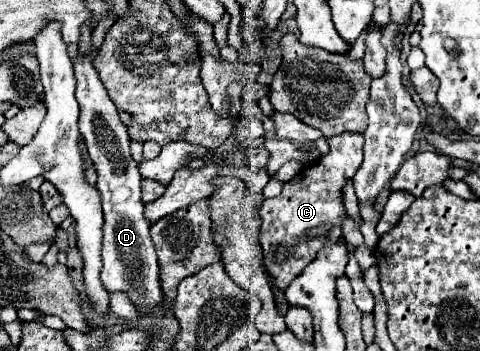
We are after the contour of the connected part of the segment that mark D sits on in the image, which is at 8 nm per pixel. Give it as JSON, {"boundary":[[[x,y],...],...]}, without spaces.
{"boundary":[[[88,27],[82,29],[78,43],[78,61],[74,73],[78,79],[76,99],[80,103],[80,133],[86,141],[88,155],[98,173],[98,189],[102,193],[104,209],[104,239],[102,239],[102,285],[108,293],[124,291],[130,301],[140,307],[152,307],[162,303],[156,249],[150,239],[150,223],[144,217],[144,203],[140,199],[140,173],[138,163],[130,155],[130,137],[126,125],[120,121],[116,105],[106,95],[92,61],[84,55],[90,49],[92,33]]]}

